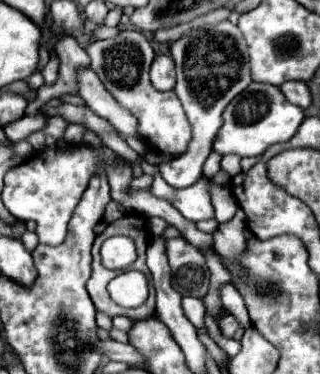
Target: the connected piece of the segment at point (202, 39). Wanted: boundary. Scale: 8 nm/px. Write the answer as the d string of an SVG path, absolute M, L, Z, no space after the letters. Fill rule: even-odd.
M224 20L218 26L212 26L208 30L190 32L188 36L172 42L170 54L176 62L176 76L178 76L174 92L178 94L182 108L188 116L188 122L192 124L194 138L184 156L174 158L166 164L160 164L158 168L160 168L162 178L170 186L186 188L202 176L202 164L208 158L208 154L212 152L212 142L222 126L222 110L228 106L228 102L232 102L232 98L236 98L252 82L250 56L248 56L246 40L244 40L242 32L238 30L238 26L234 26L228 20ZM200 62L206 62L206 64L202 64L198 68L198 72L190 76L190 72L194 72L194 68ZM202 72L206 72L206 74L202 74Z

